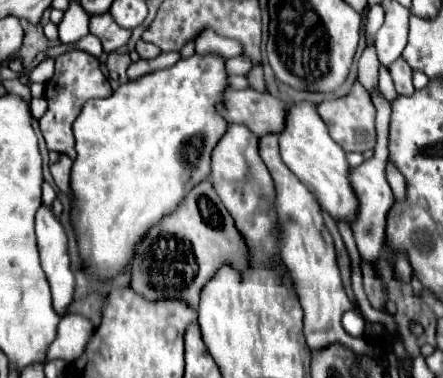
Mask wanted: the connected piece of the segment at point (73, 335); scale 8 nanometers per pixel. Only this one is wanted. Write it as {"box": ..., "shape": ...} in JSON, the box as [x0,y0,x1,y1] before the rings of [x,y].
{"box":[45,314,95,362],"shape":[[[67,314],[57,326],[57,338],[51,342],[45,362],[55,358],[63,358],[69,362],[77,360],[83,354],[87,342],[91,340],[93,330],[95,326],[85,316]]]}

